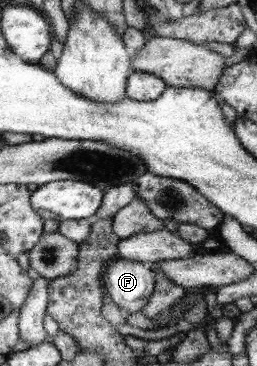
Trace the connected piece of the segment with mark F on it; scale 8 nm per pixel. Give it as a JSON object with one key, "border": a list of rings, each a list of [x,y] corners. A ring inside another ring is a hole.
{"border":[[[116,258],[107,264],[103,284],[125,317],[143,310],[155,289],[156,271],[151,264]]]}

